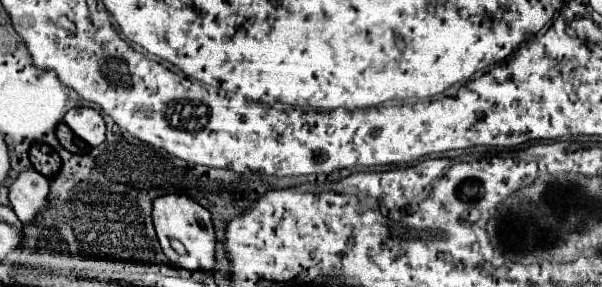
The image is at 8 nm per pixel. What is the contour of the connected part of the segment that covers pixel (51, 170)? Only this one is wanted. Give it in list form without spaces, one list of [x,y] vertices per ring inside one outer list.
[[[34,142],[34,146],[30,146],[30,164],[46,178],[54,178],[60,170],[60,156],[48,144]]]

